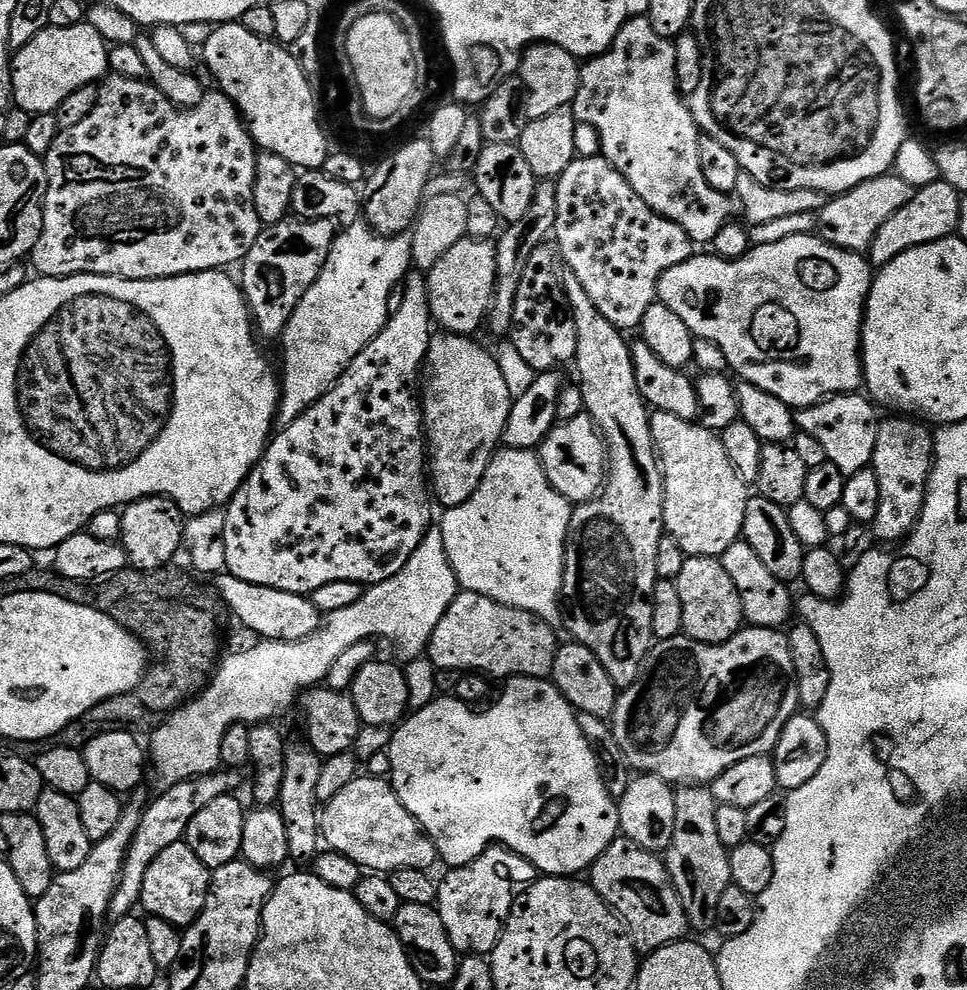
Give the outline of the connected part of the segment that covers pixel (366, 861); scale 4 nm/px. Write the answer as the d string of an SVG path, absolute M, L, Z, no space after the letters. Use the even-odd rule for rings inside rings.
M357 775L356 779L350 782L350 786L345 786L339 794L334 794L334 798L323 805L320 812L320 835L331 851L350 858L360 869L372 874L391 874L403 868L428 870L431 869L431 864L437 863L438 860L432 839L424 833L410 810L402 806L391 783L378 776Z

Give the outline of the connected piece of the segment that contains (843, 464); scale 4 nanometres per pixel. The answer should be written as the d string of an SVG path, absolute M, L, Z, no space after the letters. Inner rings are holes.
M864 394L830 396L818 404L799 409L795 413L796 427L799 431L810 434L810 438L816 439L822 445L822 450L826 450L828 463L838 466L838 470L842 470L847 478L871 465L880 429L876 411L877 405Z

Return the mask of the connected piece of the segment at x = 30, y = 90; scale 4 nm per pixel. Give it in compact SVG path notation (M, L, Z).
M87 23L78 26L66 26L65 28L48 28L34 42L30 42L25 48L19 49L11 57L12 70L12 99L15 107L33 114L41 112L55 112L56 107L66 102L69 94L74 94L84 84L96 84L105 79L108 67L109 45L105 43L102 34L91 28Z

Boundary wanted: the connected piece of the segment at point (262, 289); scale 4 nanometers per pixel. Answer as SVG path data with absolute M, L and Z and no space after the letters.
M285 218L276 224L261 227L254 246L244 256L244 300L252 314L252 327L261 341L279 341L306 290L314 286L330 250L334 246L338 228L330 220L301 220Z

